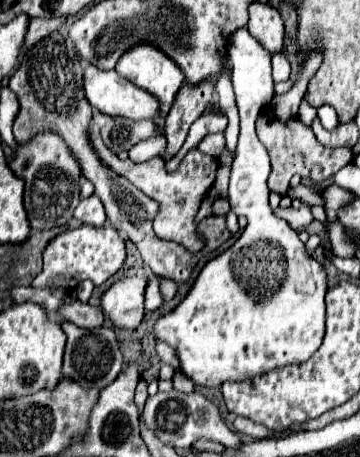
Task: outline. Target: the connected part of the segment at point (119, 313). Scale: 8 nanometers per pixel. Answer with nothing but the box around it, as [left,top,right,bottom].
[102,276,146,328]

